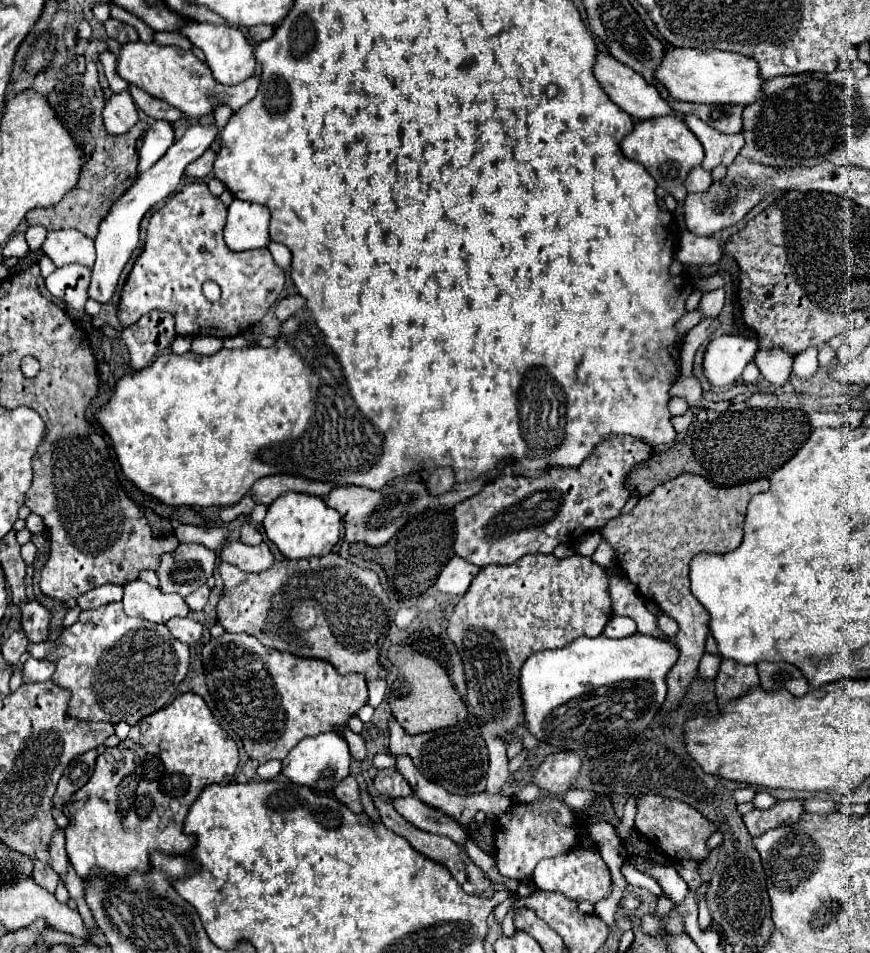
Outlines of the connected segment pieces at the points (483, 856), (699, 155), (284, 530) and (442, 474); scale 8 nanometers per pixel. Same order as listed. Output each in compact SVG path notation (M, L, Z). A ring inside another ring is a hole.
M467 842L465 844L465 852L469 854L469 858L483 870L483 872L489 872L493 866L495 866L495 860L493 860L493 856L489 854L489 852L483 852L475 842Z
M667 116L667 118L655 118L647 122L637 122L633 132L623 138L621 150L629 160L635 160L647 168L647 172L653 176L653 180L663 186L679 204L683 204L687 190L685 190L685 178L687 174L701 166L703 162L703 146L691 134L689 126L677 118L677 116Z
M287 492L279 496L269 508L267 516L263 520L263 528L267 538L279 548L279 552L289 560L299 558L313 558L313 556L325 556L333 550L333 546L339 542L339 530L341 530L341 514L327 506L325 498L321 496L309 496L299 492Z
M437 468L431 472L427 488L431 494L445 494L455 486L455 472L451 468Z

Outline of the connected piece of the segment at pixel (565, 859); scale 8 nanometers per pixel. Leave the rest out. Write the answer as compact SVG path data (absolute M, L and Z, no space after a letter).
M575 848L563 856L541 860L533 872L533 884L543 892L557 892L575 902L591 902L593 906L613 894L613 880L601 854L591 848Z

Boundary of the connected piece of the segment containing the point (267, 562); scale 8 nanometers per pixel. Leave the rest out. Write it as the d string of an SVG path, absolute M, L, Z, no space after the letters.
M241 540L229 542L221 552L221 560L237 566L243 572L263 572L275 562L265 542L257 546L249 546L249 544L243 544Z

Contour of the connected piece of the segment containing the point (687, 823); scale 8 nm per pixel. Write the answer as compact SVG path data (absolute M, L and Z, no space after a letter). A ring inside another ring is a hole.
M643 796L637 802L637 818L635 818L635 828L645 834L651 842L655 842L673 862L683 862L691 860L695 864L705 864L711 850L707 848L709 836L717 830L711 820L707 820L699 810L693 806L673 800L673 798L663 798L663 796Z

